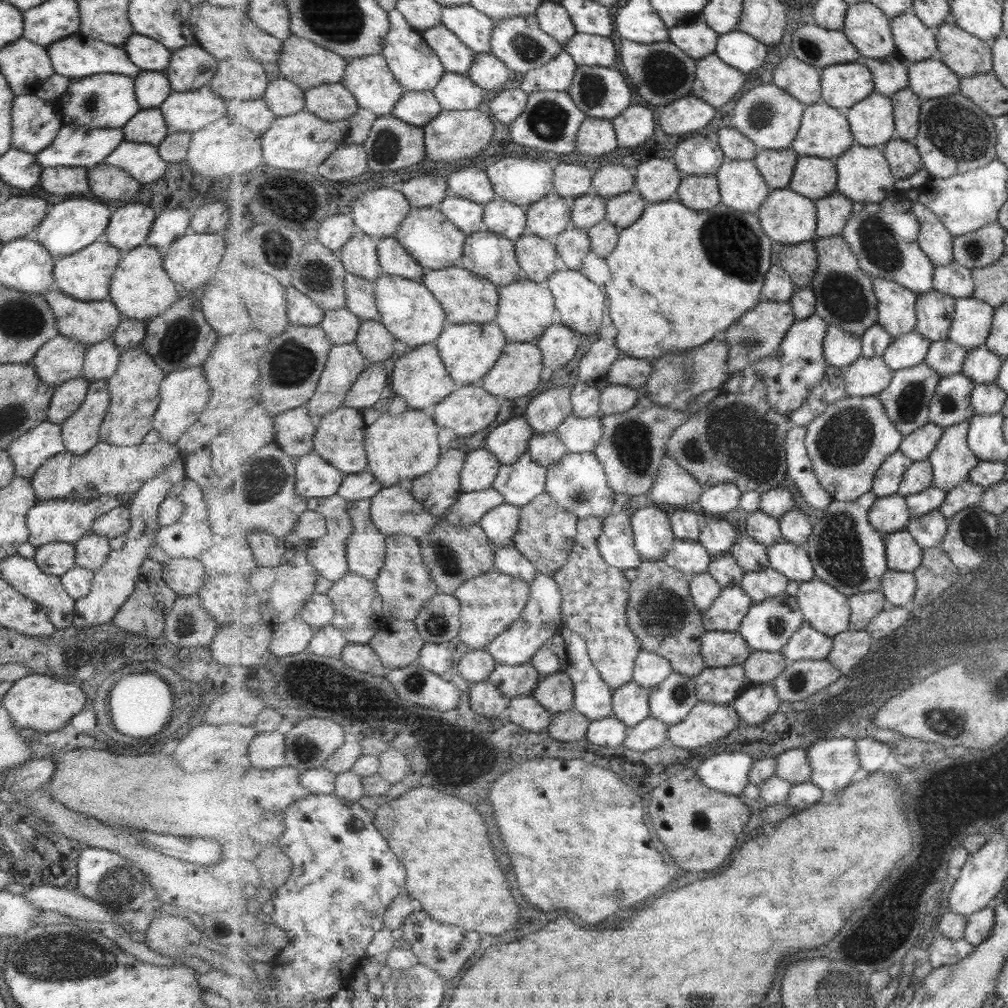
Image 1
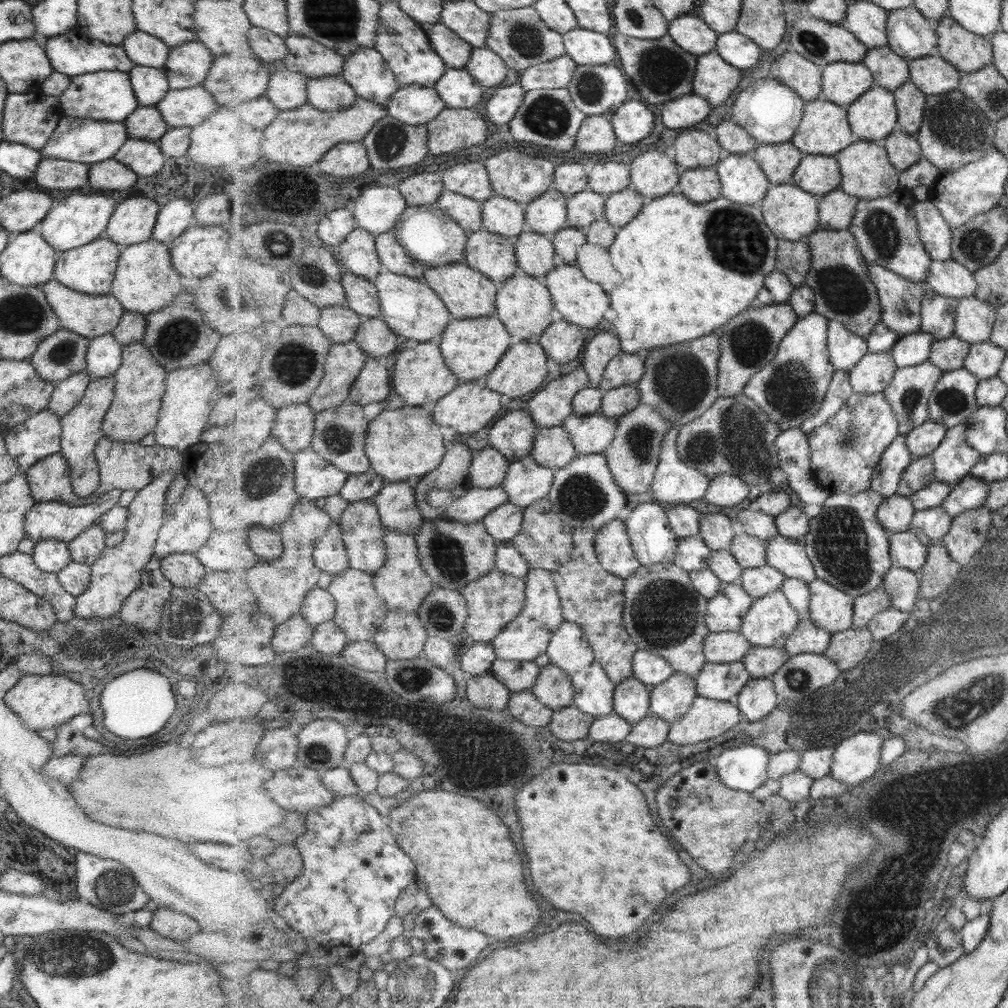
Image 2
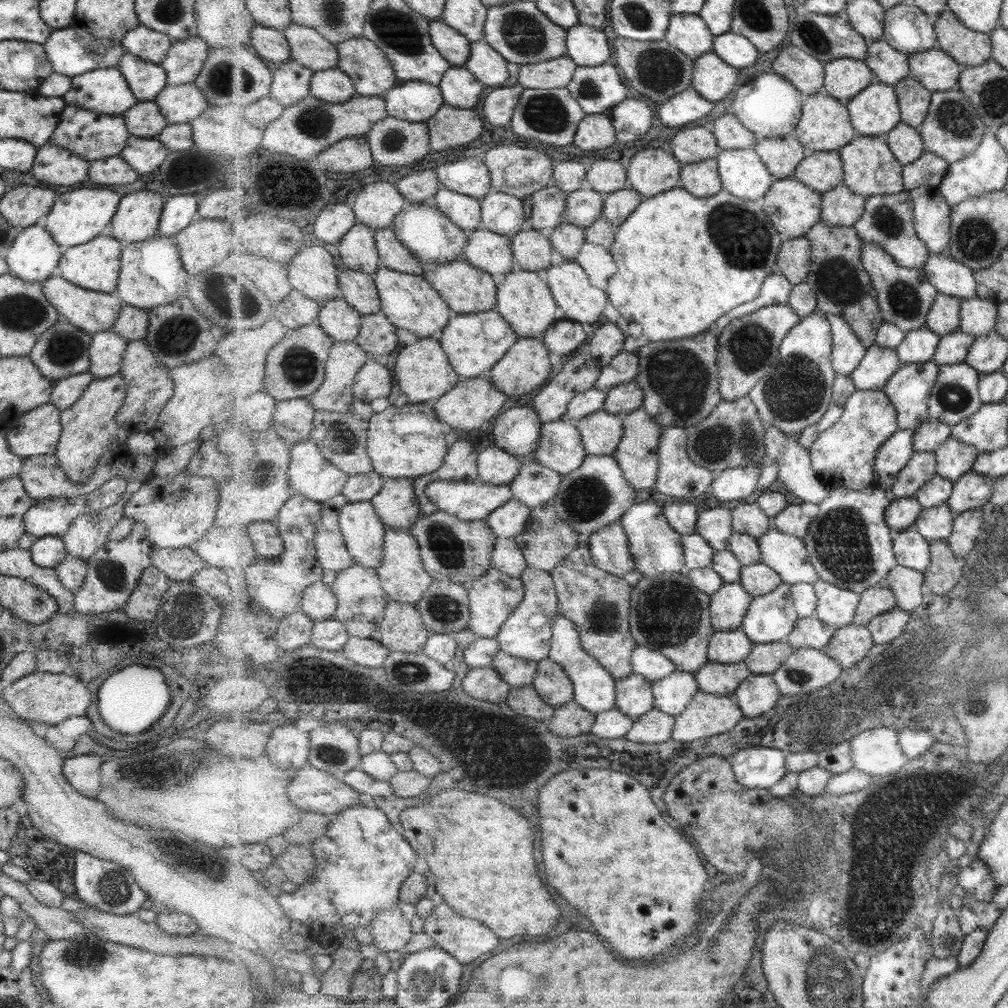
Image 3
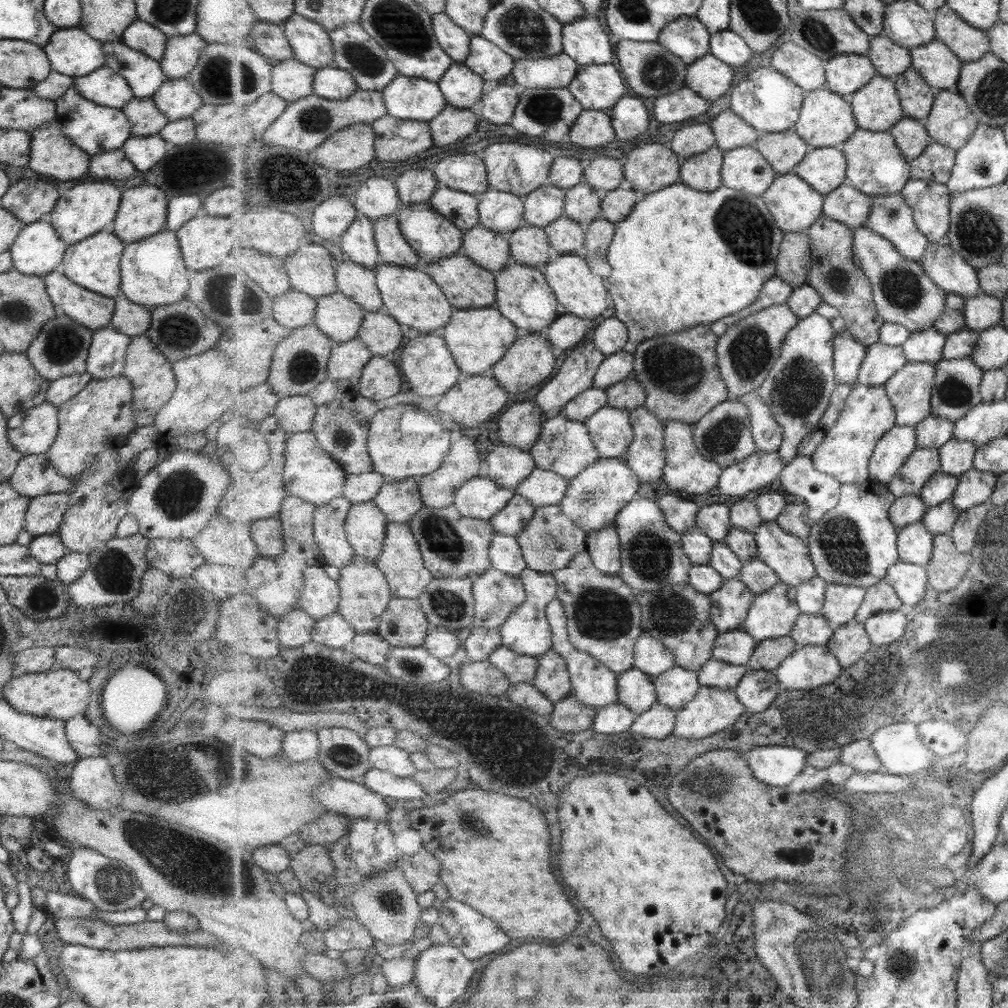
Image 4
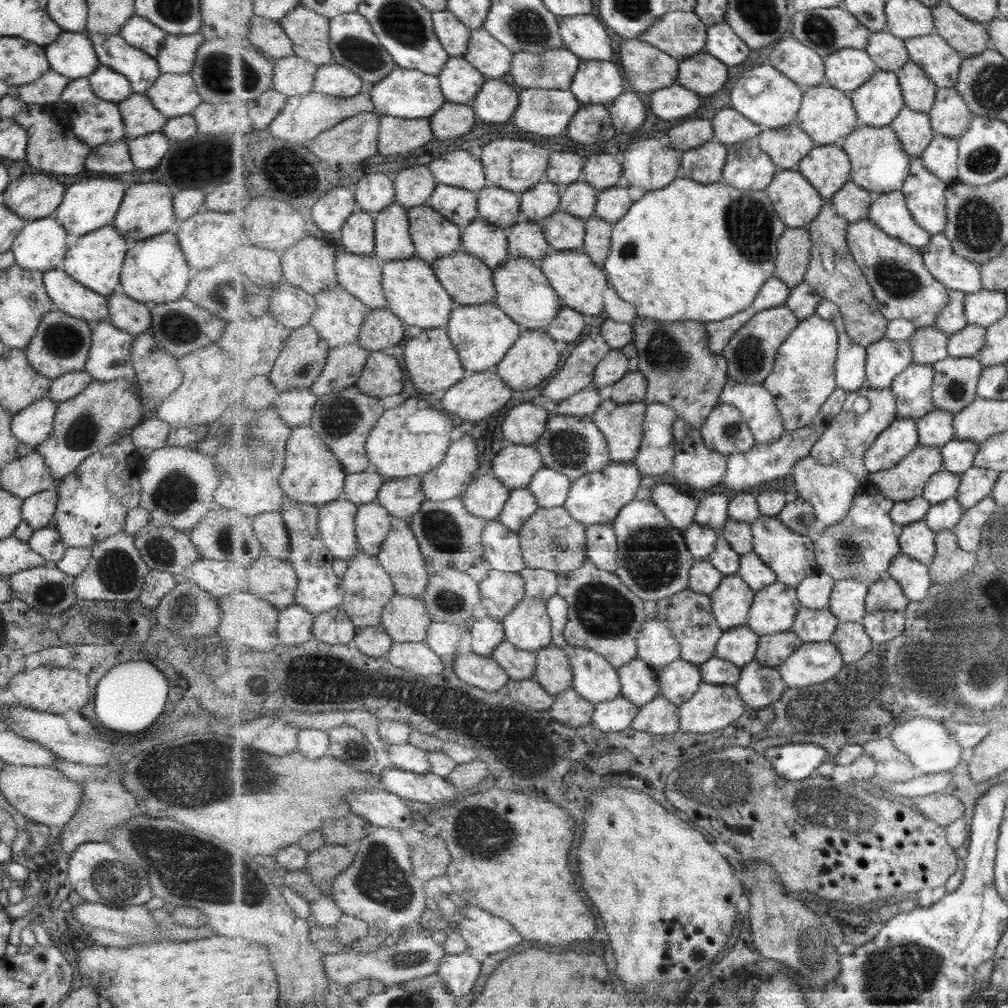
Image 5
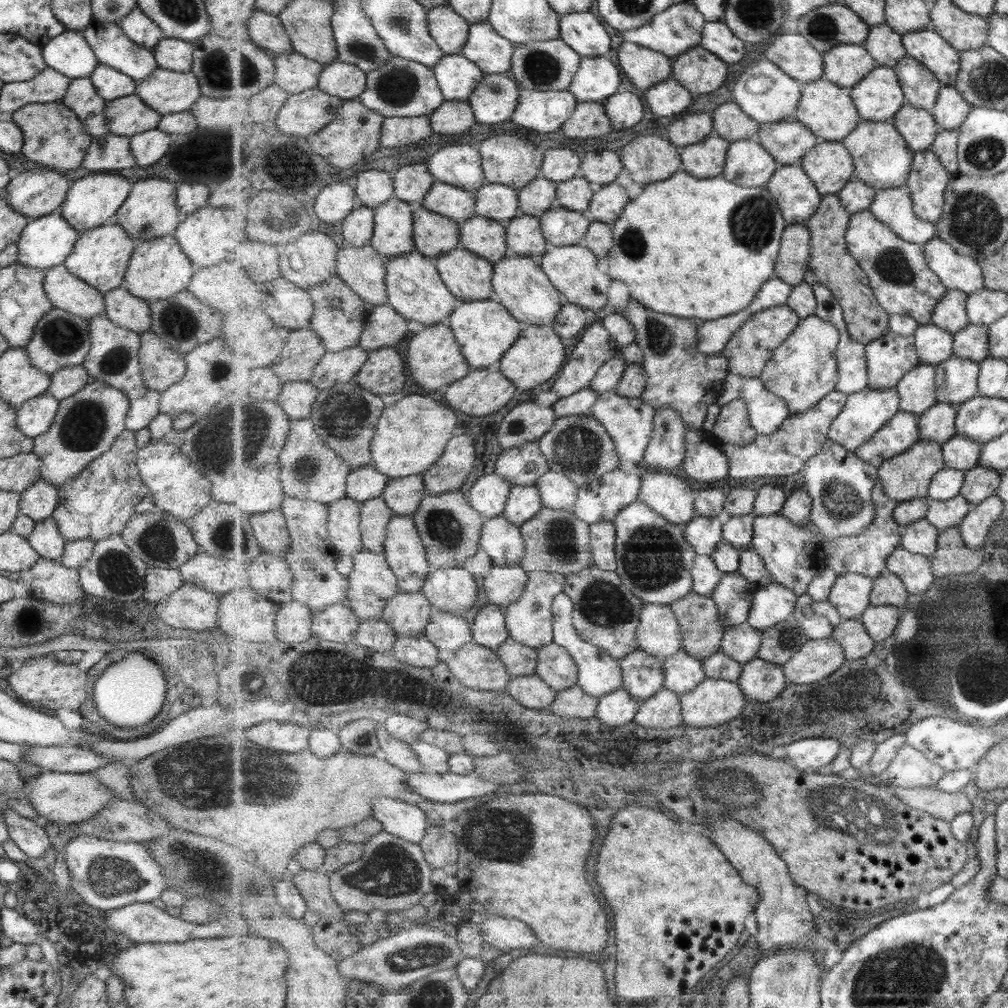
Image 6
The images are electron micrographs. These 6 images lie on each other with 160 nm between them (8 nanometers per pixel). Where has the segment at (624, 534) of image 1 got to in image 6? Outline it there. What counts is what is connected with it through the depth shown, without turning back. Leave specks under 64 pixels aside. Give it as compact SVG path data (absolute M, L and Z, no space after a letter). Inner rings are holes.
M603 522L590 526L594 564L611 572L616 571L618 569L618 552L616 551L617 533L614 522Z

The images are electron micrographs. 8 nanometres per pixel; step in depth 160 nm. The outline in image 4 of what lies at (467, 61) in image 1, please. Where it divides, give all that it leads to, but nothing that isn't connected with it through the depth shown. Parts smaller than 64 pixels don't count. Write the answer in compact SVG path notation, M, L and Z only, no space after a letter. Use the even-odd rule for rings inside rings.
M446 12L435 14L433 23L439 45L451 55L454 61L464 62L470 56L473 36L466 29L455 24L455 21L451 20Z

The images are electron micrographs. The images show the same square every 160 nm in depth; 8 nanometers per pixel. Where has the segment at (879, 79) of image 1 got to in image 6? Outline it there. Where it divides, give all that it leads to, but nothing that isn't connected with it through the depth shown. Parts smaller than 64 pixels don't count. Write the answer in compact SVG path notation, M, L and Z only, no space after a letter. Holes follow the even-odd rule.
M886 22L870 27L865 48L879 65L893 68L908 54L903 45L903 34Z

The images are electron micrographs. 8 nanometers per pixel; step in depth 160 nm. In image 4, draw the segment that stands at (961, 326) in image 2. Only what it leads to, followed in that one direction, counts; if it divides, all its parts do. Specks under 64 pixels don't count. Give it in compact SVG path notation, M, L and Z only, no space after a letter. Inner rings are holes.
M979 294L966 299L964 308L966 326L975 331L1001 325L1003 318L1002 299L996 296Z

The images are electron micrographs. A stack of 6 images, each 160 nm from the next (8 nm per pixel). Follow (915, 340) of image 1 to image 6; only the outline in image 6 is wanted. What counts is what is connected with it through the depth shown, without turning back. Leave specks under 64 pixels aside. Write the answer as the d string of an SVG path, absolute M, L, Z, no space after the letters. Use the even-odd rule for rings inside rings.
M931 323L920 326L914 335L921 362L938 365L953 356L954 333Z

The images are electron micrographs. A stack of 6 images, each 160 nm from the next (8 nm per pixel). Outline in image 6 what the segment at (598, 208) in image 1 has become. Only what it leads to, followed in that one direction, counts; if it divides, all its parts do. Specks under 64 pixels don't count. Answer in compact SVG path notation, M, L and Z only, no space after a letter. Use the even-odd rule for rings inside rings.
M579 175L574 179L558 183L558 199L560 208L567 208L581 213L589 213L591 200L596 186L585 177Z

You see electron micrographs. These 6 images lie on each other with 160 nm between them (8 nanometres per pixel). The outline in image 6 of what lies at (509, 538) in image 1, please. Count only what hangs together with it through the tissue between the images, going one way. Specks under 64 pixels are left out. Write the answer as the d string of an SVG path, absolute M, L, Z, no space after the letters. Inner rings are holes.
M514 485L503 516L520 528L535 519L543 507L542 495L535 485Z

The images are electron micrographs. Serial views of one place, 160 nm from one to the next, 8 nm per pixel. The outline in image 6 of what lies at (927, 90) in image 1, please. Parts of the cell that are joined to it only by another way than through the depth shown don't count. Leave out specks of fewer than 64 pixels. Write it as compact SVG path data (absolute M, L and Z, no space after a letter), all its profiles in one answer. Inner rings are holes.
M934 29L903 35L906 52L922 61L935 73L943 87L955 87L962 66L962 55L944 36Z

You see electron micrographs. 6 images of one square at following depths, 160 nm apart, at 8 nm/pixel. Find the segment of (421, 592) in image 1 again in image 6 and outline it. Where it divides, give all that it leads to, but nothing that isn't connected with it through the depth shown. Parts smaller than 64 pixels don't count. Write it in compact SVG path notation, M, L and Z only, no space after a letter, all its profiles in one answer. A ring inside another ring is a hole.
M395 515L388 526L384 547L383 553L398 576L401 591L420 592L432 567L414 519Z

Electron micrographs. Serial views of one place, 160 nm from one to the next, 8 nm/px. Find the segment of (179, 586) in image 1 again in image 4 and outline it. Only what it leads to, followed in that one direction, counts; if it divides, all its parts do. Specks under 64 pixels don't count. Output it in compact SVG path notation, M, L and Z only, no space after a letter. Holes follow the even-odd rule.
M148 539L145 558L149 566L175 579L191 577L194 569L205 563L204 558L196 551L190 539Z

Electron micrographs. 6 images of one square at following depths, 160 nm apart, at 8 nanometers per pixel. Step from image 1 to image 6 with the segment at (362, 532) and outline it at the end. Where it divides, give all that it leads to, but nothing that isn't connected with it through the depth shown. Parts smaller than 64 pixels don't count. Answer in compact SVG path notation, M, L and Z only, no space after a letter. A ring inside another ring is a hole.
M377 497L362 505L362 541L365 550L383 553L386 548L388 526L394 518L394 510L386 503L383 497Z

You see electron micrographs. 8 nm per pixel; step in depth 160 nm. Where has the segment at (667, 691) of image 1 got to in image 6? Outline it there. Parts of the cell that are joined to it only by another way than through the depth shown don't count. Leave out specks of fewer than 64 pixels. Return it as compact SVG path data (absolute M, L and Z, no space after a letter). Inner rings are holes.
M684 648L666 659L663 668L666 670L664 688L678 694L694 691L707 678L703 661Z

